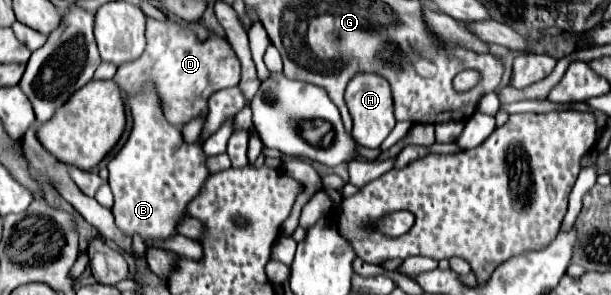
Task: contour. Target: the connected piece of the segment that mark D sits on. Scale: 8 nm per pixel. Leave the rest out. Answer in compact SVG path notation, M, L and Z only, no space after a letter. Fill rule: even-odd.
M147 18L147 48L143 56L135 62L123 64L113 80L119 84L119 88L131 92L131 88L139 88L147 76L155 76L155 84L159 84L161 108L167 120L171 120L175 126L183 126L201 112L207 112L207 98L213 92L237 86L239 74L239 60L223 38L211 34L205 42L199 42L191 30L185 30L171 20L161 22Z

